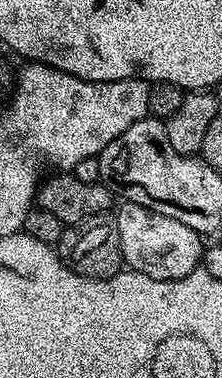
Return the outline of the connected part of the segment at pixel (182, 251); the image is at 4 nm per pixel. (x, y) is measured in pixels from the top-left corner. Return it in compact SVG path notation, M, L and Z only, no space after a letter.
M120 201L118 206L113 221L121 236L124 263L134 273L172 282L200 269L205 242L200 234L193 232L193 228L185 228L185 224L181 224L181 220L173 220L173 216L161 216L149 208L141 208L141 204Z

